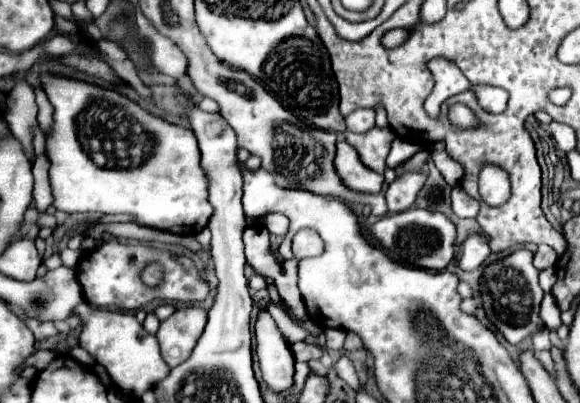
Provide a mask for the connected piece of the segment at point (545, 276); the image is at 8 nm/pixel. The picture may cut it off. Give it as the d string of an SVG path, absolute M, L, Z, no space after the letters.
M548 267L548 269L540 271L540 287L544 289L544 293L550 293L554 283L556 283L556 271L554 271L554 267Z

